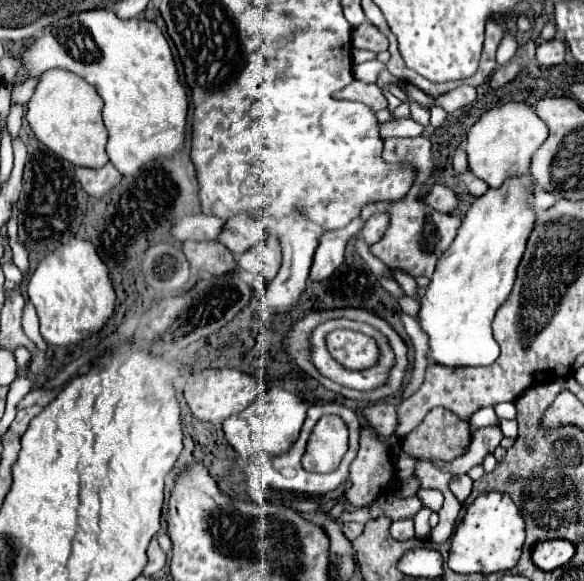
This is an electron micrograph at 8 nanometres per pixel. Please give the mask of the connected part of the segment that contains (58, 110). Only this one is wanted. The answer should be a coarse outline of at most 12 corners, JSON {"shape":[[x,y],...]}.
{"shape":[[51,68],[27,120],[53,154],[81,168],[109,162],[101,98]]}

